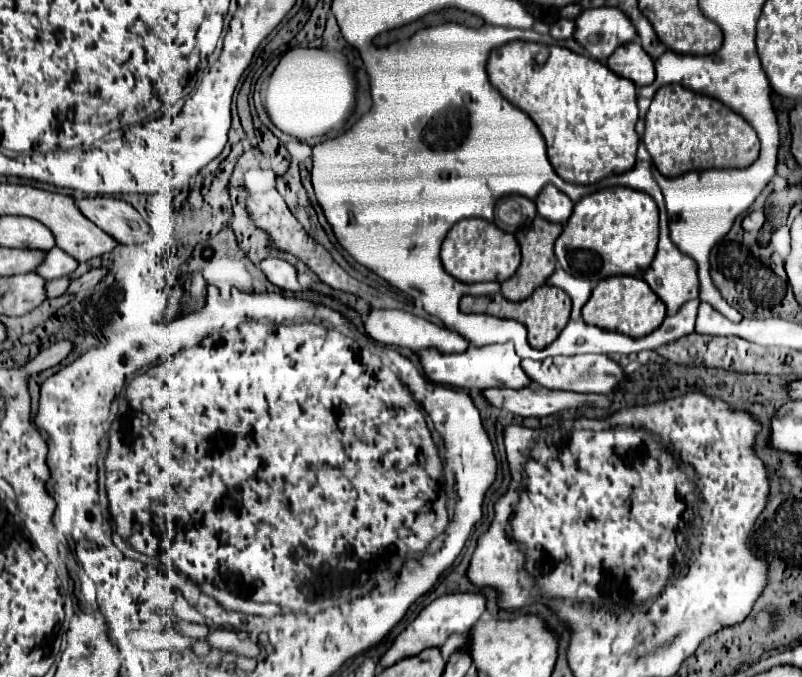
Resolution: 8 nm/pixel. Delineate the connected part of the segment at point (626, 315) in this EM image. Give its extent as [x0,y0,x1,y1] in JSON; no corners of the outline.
[583,276,665,338]

